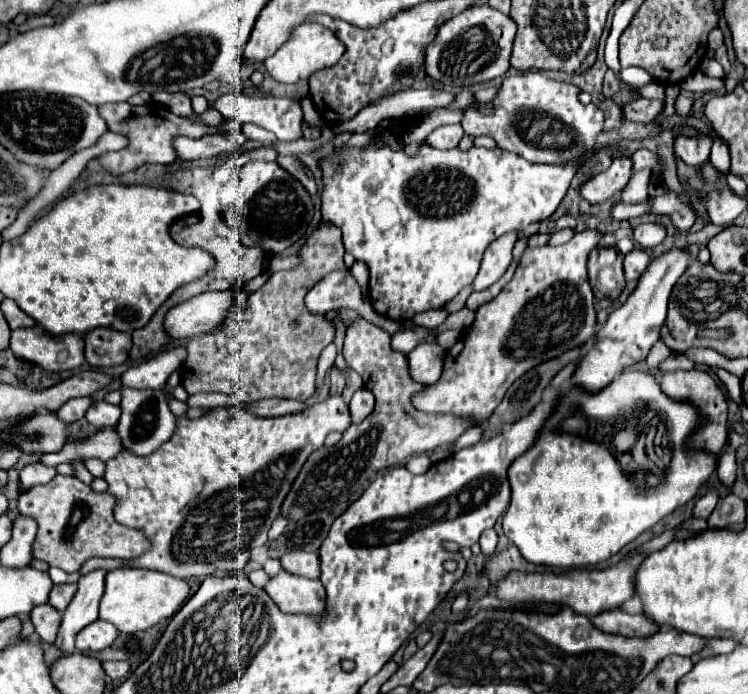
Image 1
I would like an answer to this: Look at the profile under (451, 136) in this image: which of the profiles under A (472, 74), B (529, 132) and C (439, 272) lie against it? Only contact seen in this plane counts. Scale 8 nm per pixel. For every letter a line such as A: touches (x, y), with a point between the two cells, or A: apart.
A: apart
B: touches (462, 128)
C: touches (439, 148)

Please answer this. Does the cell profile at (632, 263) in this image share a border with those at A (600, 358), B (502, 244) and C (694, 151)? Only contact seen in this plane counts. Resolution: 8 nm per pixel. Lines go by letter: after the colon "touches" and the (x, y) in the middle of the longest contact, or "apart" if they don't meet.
A: touches (644, 270)
B: apart
C: apart

